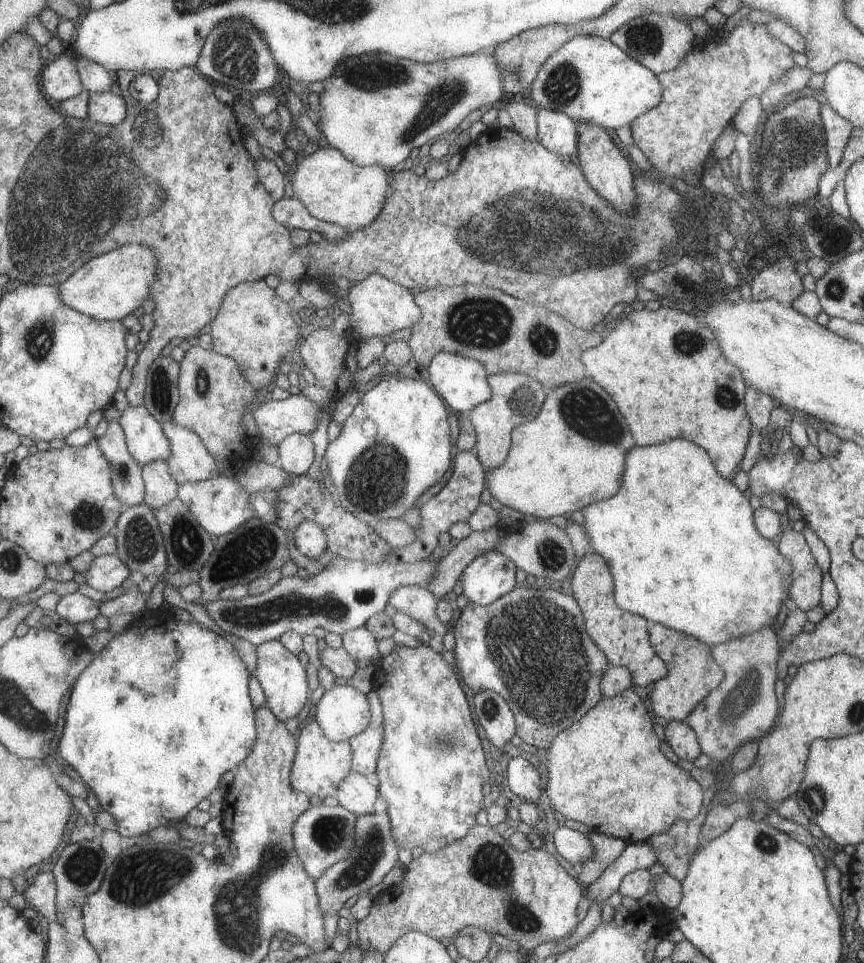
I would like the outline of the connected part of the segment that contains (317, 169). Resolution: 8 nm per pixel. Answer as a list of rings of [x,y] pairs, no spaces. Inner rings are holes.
[[[325,144],[295,161],[290,171],[293,196],[316,220],[335,224],[345,231],[355,231],[368,226],[384,207],[385,192],[388,192],[385,172],[375,164],[356,166]]]

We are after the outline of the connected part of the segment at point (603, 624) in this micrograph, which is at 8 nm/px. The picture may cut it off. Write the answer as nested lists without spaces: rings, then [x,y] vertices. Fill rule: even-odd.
[[[589,552],[584,555],[574,567],[571,578],[571,592],[573,598],[577,598],[577,606],[581,606],[581,614],[585,614],[585,630],[589,630],[589,638],[597,642],[597,648],[604,652],[605,659],[610,667],[622,667],[629,672],[631,685],[645,687],[655,683],[668,674],[667,666],[657,656],[648,638],[648,630],[651,623],[642,617],[621,611],[615,602],[615,584],[612,582],[611,572],[607,564],[599,556]]]

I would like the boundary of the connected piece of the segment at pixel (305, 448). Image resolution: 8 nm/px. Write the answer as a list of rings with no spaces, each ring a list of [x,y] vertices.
[[[292,433],[277,444],[277,466],[291,475],[303,475],[313,462],[313,444],[307,436]]]

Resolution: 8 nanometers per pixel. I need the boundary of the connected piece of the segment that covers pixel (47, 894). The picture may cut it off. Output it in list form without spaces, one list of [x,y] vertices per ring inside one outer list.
[[[52,871],[39,872],[35,882],[25,892],[24,899],[27,906],[33,906],[35,910],[43,914],[47,921],[61,923],[59,922],[61,916],[56,906],[57,894],[58,885],[55,874]]]

